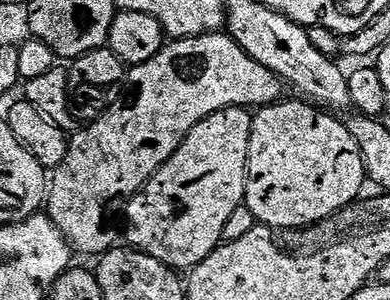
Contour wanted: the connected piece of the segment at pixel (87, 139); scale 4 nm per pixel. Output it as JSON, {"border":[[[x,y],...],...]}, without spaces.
{"border":[[[223,31],[200,37],[180,37],[164,44],[153,59],[143,65],[130,66],[125,77],[126,85],[127,97],[109,106],[92,125],[83,130],[80,128],[68,140],[65,160],[49,177],[45,212],[76,254],[102,255],[120,244],[121,218],[127,205],[143,191],[148,179],[174,155],[177,147],[181,147],[197,123],[222,109],[250,110],[251,105],[276,104],[285,90],[285,82],[276,73],[269,71],[269,67],[261,67],[261,63],[253,60]]]}

